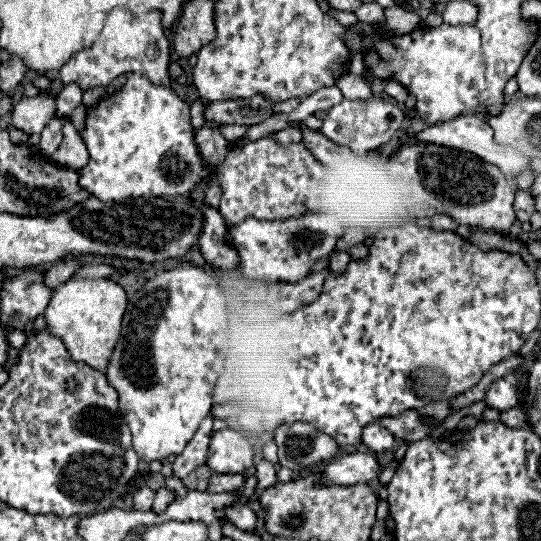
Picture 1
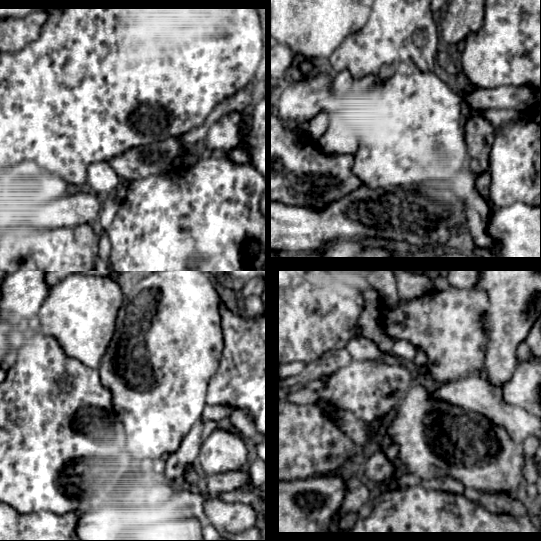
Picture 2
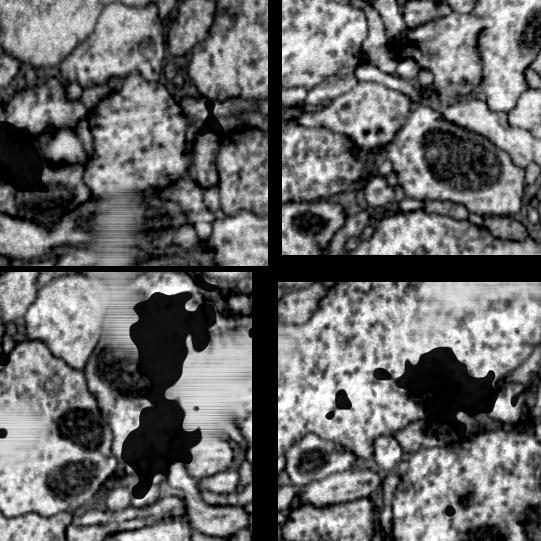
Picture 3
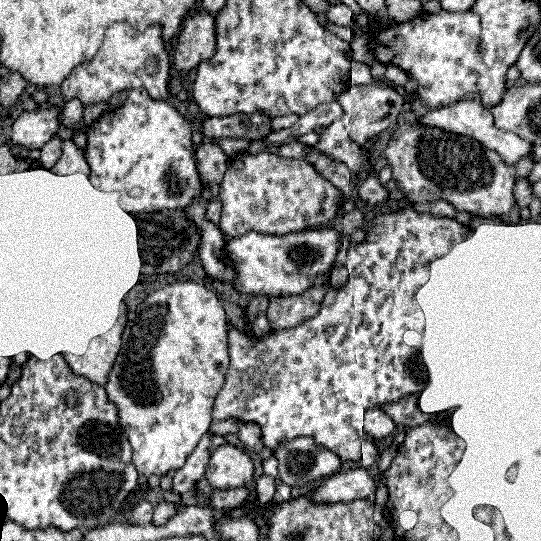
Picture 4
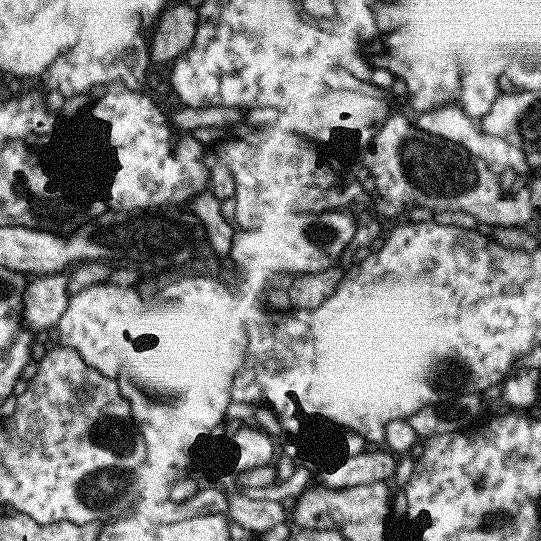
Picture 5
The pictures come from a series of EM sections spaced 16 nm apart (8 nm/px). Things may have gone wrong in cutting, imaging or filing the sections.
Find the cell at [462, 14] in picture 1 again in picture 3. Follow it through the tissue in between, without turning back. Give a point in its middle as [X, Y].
[459, 0]

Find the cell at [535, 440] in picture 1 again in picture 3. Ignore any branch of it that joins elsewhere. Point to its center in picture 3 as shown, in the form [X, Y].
[476, 539]

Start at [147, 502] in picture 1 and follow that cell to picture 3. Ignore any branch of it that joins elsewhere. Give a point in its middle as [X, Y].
[118, 500]

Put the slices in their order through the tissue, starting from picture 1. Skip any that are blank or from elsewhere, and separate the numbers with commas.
1, 4, 2, 5, 3

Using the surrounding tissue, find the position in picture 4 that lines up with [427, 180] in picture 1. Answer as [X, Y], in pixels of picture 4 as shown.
[427, 165]

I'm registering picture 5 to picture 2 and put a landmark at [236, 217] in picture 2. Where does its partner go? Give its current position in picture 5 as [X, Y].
[533, 474]

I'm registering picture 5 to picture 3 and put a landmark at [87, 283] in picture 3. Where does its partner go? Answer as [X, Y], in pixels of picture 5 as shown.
[120, 291]

